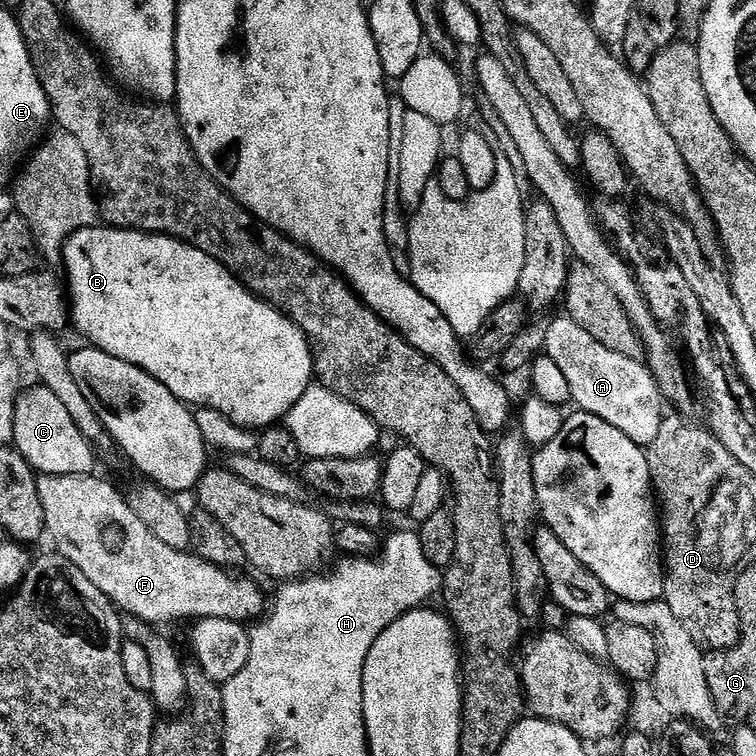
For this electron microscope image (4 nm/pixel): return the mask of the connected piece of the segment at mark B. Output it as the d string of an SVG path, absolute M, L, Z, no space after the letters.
M93 226L90 228L83 228L78 230L68 241L64 243L64 258L62 261L62 268L68 271L68 280L66 276L66 292L70 297L70 320L76 328L85 336L87 343L93 348L101 348L106 354L110 354L114 358L122 358L122 362L130 362L134 366L138 366L146 374L153 376L159 384L164 384L166 390L170 390L170 394L174 394L180 400L183 400L185 404L189 406L195 406L196 408L213 408L218 410L226 418L230 418L230 422L234 422L239 428L246 428L249 430L263 430L273 427L277 422L283 421L287 417L289 410L291 410L298 402L298 398L302 398L302 394L313 383L314 373L312 371L312 347L308 345L308 339L302 334L302 330L296 328L296 323L292 321L289 316L285 316L284 313L279 312L272 304L267 304L266 301L261 300L260 297L254 295L254 293L232 275L228 269L222 267L216 259L212 256L206 255L202 250L198 250L192 244L185 244L183 240L173 240L170 236L157 236L151 232L131 232L125 228L109 228L107 226Z

